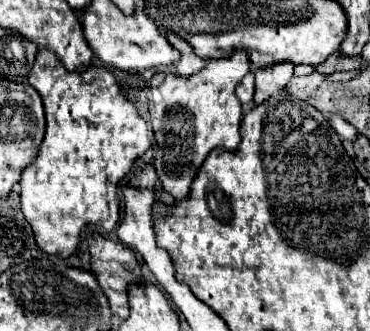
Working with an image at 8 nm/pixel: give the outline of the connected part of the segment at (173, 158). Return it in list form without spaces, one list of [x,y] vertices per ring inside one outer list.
[[[233,51],[223,59],[207,59],[203,71],[183,77],[175,73],[155,73],[149,81],[149,111],[155,133],[155,165],[161,187],[175,199],[183,199],[189,193],[191,181],[201,167],[207,153],[215,147],[233,151],[239,141],[241,103],[235,95],[235,85],[251,71],[247,55]]]

